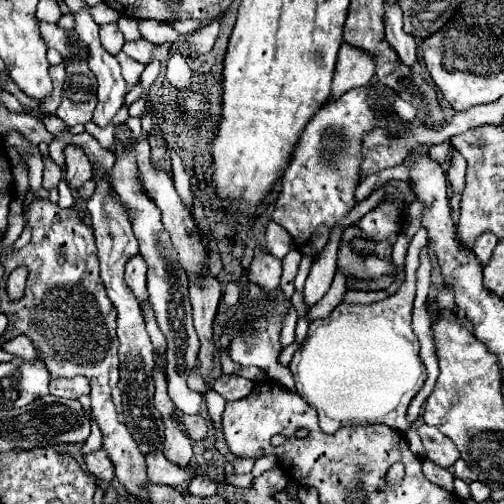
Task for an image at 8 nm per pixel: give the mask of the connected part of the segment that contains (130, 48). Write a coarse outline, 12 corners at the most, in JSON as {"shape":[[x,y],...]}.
{"shape":[[146,39],[126,43],[124,51],[138,63],[148,65],[154,43]]}

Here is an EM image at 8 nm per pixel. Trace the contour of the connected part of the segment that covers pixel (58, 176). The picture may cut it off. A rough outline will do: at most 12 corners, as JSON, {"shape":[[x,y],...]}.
{"shape":[[44,159],[44,189],[50,191],[62,181],[62,169]]}

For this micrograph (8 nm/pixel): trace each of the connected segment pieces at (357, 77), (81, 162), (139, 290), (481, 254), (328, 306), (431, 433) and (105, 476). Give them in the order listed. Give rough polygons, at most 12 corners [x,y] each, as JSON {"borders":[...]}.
{"borders":[[[342,43],[330,97],[368,85],[370,53]],[[66,145],[66,181],[78,191],[92,165],[78,145]],[[140,253],[126,263],[126,283],[142,305],[146,265]],[[492,233],[476,241],[472,251],[482,267],[488,265],[498,239]],[[337,269],[326,295],[308,312],[310,321],[325,319],[346,292],[346,278]],[[420,425],[424,457],[452,467],[456,445],[436,427]],[[106,449],[84,455],[88,473],[108,481],[114,479]]]}

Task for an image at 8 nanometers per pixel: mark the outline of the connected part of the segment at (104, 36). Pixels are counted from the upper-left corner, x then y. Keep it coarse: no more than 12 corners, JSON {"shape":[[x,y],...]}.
{"shape":[[116,23],[100,25],[100,39],[108,53],[122,51],[124,37]]}

